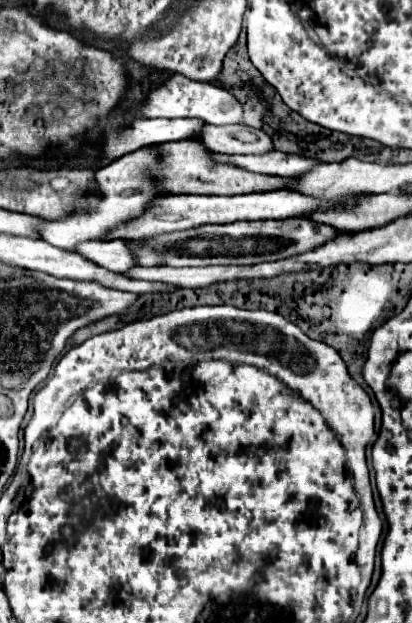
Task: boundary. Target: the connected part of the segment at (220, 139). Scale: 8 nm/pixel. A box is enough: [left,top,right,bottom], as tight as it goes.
[199,126,275,154]

